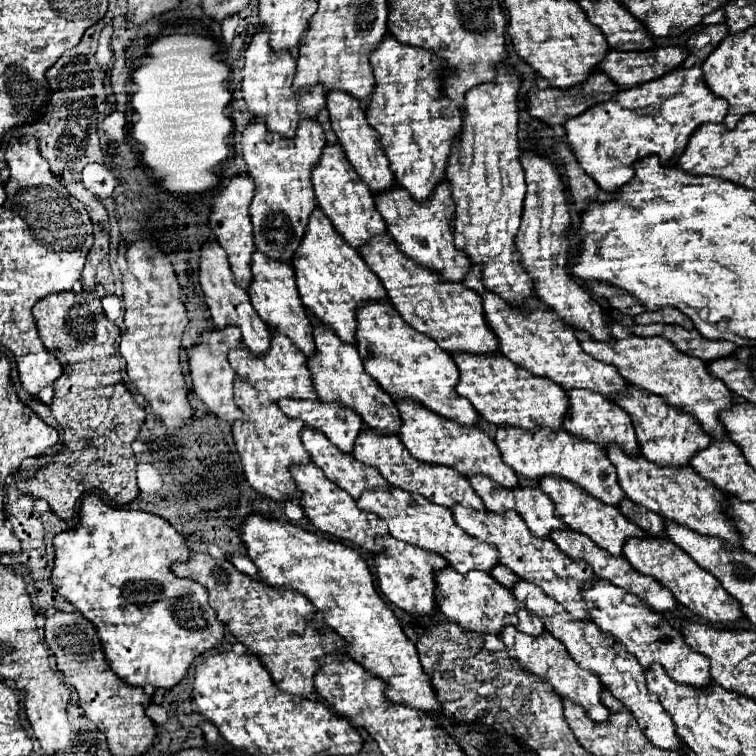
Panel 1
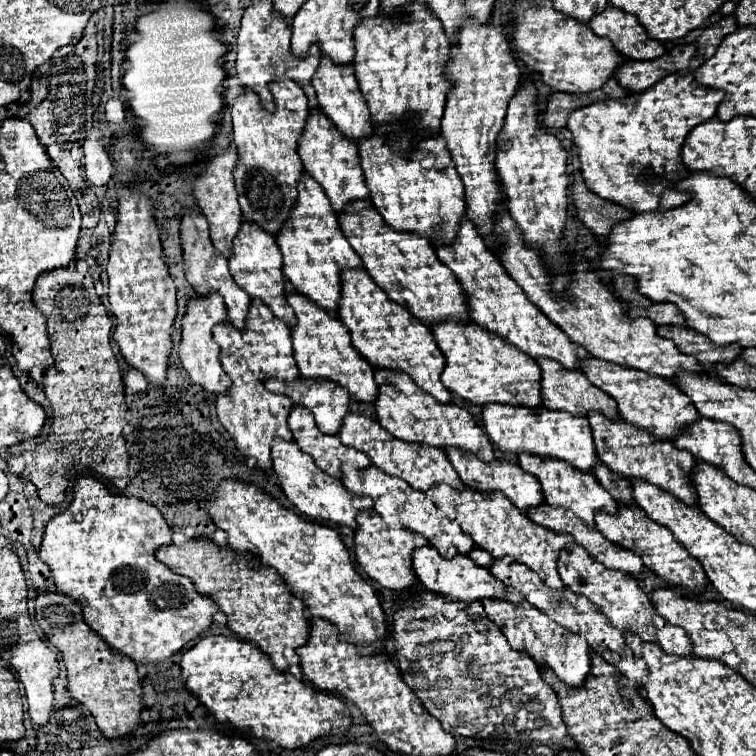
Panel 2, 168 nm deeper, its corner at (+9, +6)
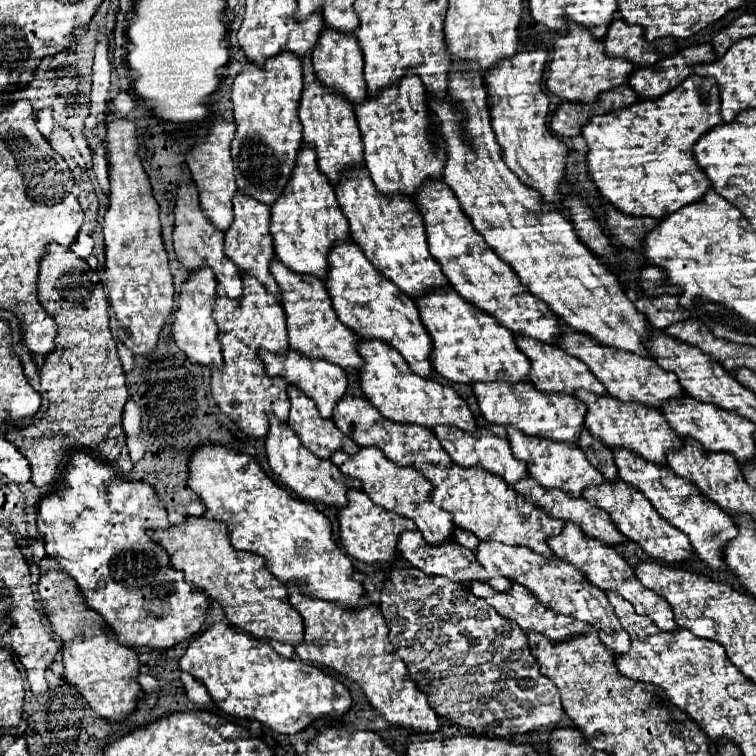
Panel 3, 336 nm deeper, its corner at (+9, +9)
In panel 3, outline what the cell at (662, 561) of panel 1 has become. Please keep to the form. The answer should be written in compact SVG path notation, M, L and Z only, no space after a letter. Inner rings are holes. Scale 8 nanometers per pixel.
M618 480L618 482L604 482L600 486L590 486L582 492L582 496L590 502L596 504L598 508L606 510L614 522L614 526L628 538L634 540L652 560L658 560L662 564L682 564L688 558L694 556L694 548L690 546L690 540L684 532L678 528L670 526L650 504L650 500L634 490L630 484Z

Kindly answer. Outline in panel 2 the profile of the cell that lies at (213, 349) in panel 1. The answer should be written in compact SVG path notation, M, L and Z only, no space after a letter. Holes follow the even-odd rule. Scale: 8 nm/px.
M214 291L214 293L206 295L206 297L194 295L188 301L186 315L182 319L182 341L180 341L180 347L178 347L182 367L188 371L190 379L194 383L202 385L206 391L212 391L216 395L226 393L226 389L230 389L230 385L232 385L230 377L224 373L224 369L220 365L220 347L212 339L212 329L220 321L226 321L226 307L224 307L224 301L222 301L220 293Z

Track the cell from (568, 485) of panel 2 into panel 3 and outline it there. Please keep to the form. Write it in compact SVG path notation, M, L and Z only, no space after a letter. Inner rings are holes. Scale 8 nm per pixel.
M508 430L508 442L512 446L512 454L528 464L530 476L546 490L560 488L568 496L578 498L584 488L604 482L602 474L586 460L578 446L558 446L558 442L546 442L546 438L526 438L526 434L518 434L518 430Z

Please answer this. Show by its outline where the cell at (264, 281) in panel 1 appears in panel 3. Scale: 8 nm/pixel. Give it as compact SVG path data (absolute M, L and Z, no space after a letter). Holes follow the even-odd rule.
M240 192L234 196L234 222L226 230L226 242L224 242L224 254L234 262L234 266L250 276L254 276L258 282L266 286L266 290L280 302L280 288L270 274L270 262L274 260L274 242L270 234L270 208L266 204L256 202L254 198L248 198Z

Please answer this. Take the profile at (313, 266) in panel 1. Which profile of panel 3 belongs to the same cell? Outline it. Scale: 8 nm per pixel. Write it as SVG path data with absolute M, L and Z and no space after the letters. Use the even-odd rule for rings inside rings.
M302 146L296 158L296 166L292 178L278 198L272 204L272 220L270 220L270 234L274 238L276 258L290 270L306 276L316 276L326 282L328 274L328 254L336 242L350 240L348 234L348 220L344 218L334 186L324 178L324 174L316 166L316 154L312 148Z

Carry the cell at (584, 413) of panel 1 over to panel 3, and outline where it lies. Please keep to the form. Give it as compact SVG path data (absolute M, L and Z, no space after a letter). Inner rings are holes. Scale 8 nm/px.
M516 338L516 344L530 358L530 364L532 364L530 382L536 386L536 390L540 390L544 394L570 394L570 396L578 390L588 390L588 392L598 394L598 396L608 394L606 388L588 370L588 366L582 360L566 354L562 348L546 346L544 342L534 342L532 338Z

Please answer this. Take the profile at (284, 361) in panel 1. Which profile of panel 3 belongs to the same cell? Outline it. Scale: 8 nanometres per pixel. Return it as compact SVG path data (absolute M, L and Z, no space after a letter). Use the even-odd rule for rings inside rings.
M242 274L242 282L244 282L244 294L240 298L240 304L238 304L238 300L216 298L214 320L220 328L220 332L234 334L250 350L264 348L272 354L286 354L288 352L288 334L286 334L286 316L284 316L282 304L278 300L274 300L254 276Z

